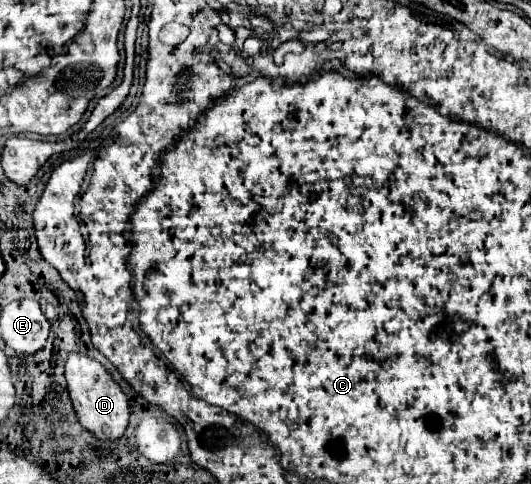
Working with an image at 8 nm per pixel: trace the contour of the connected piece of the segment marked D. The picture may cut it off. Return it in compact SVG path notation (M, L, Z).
M72 352L66 360L66 380L68 380L68 392L74 404L74 410L78 414L80 424L94 434L94 438L102 440L102 442L118 442L124 436L124 430L128 426L128 398L122 392L122 388L118 388L118 384L112 380L112 376L106 372L106 368L80 354L80 352Z

